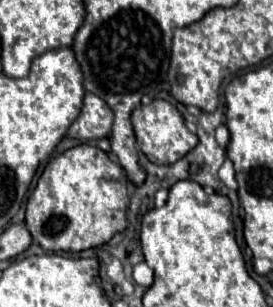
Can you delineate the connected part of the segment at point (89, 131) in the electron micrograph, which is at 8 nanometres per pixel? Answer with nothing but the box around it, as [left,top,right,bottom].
[69,94,113,140]

